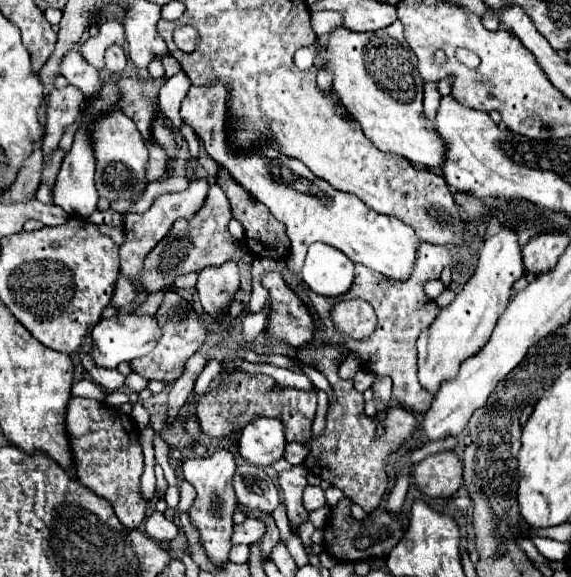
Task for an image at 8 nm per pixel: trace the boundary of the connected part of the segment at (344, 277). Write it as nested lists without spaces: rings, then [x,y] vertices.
[[[316,242],[308,250],[302,280],[320,296],[342,296],[354,284],[354,264],[332,246]]]

